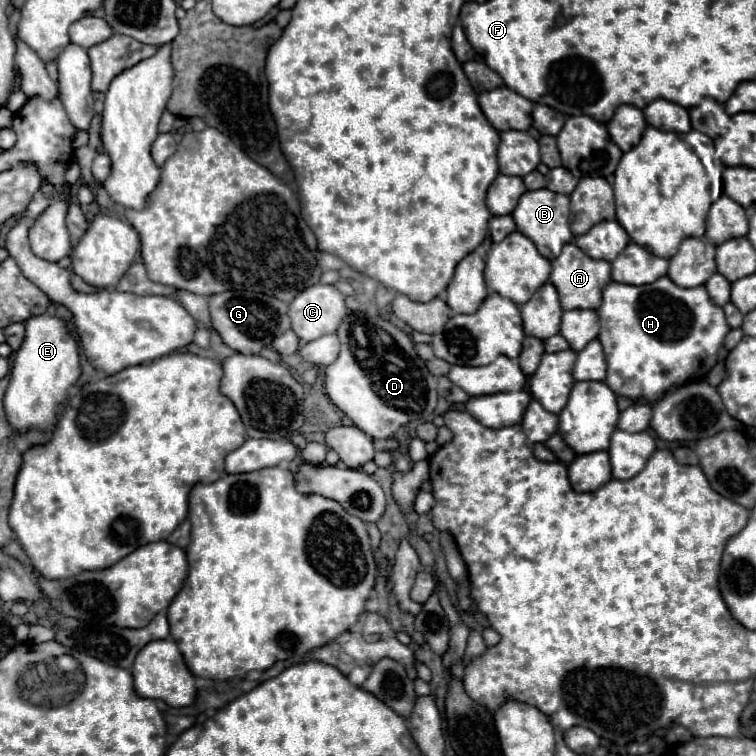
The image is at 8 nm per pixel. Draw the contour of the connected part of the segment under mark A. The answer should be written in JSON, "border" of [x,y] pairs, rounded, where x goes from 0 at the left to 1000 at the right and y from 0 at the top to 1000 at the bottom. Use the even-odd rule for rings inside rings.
{"border":[[[751,320],[743,328],[743,336],[730,344],[728,373],[735,378],[738,392],[741,392],[741,405],[746,410],[759,410],[759,407],[788,410],[796,397],[796,381],[807,373],[807,347],[786,344],[775,339],[759,320]]]}

